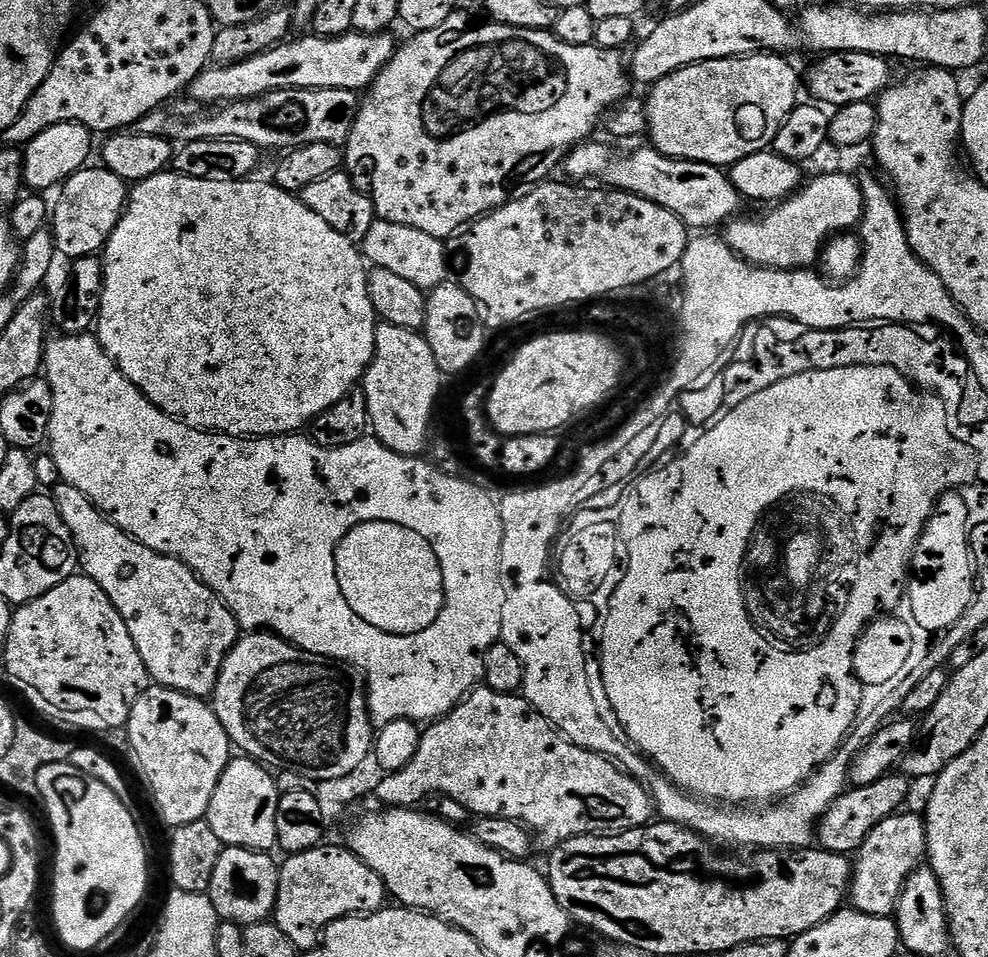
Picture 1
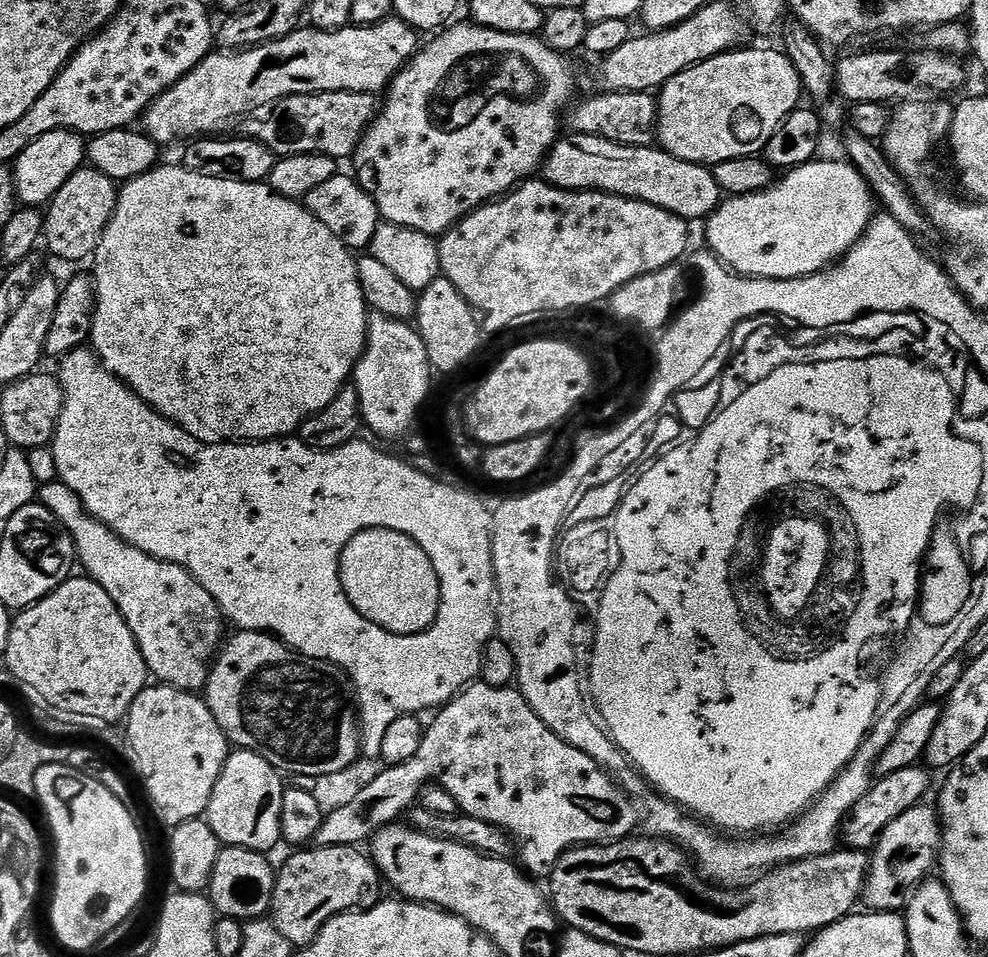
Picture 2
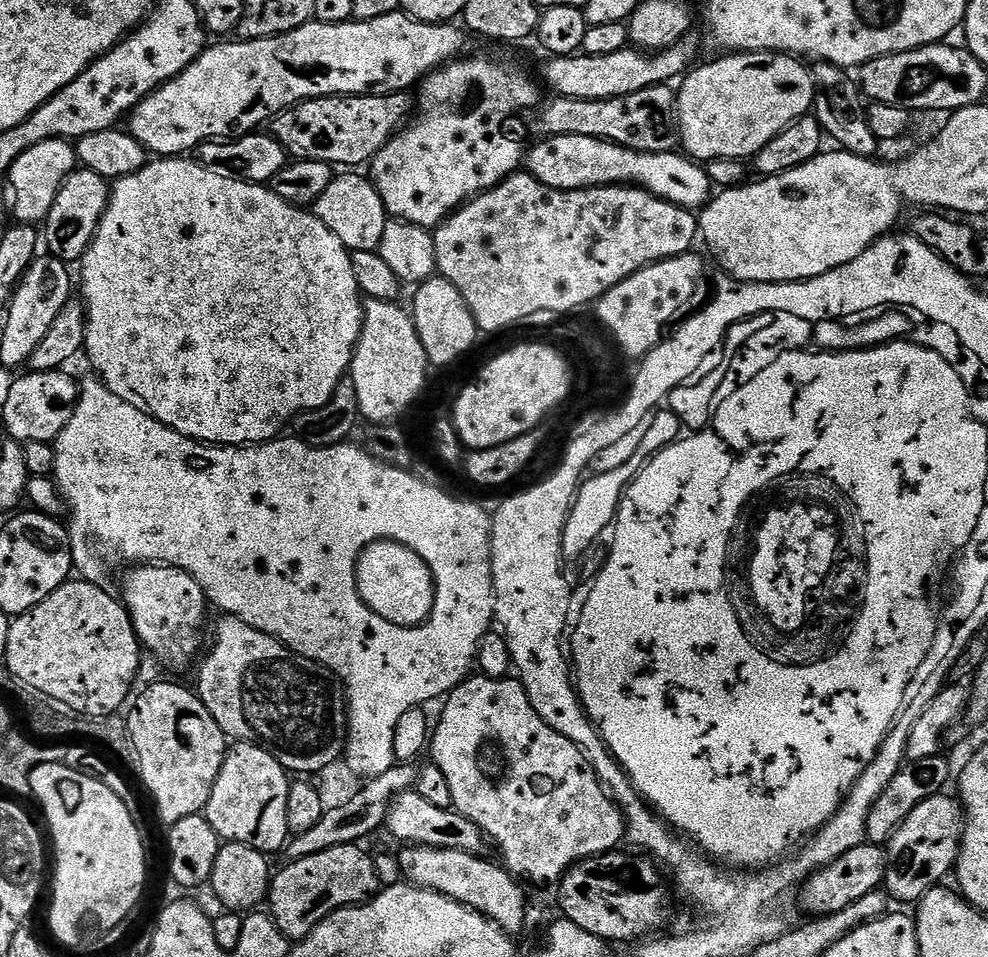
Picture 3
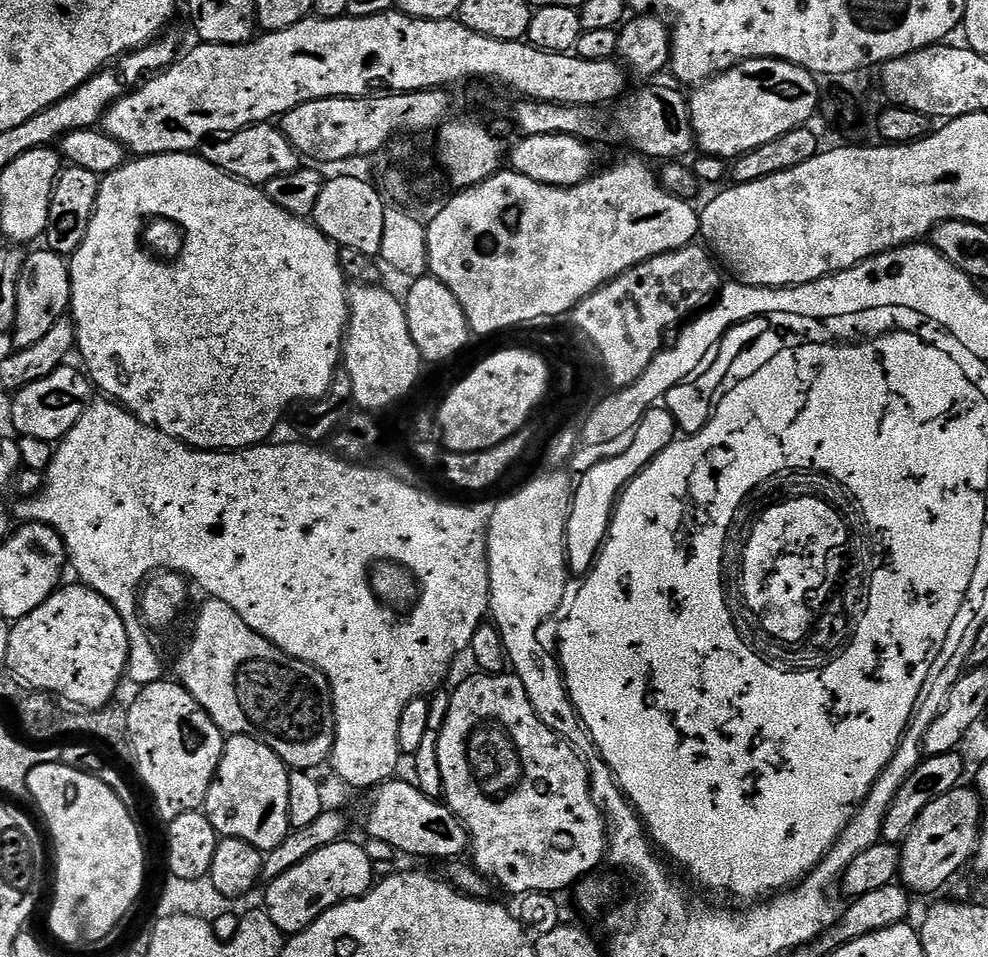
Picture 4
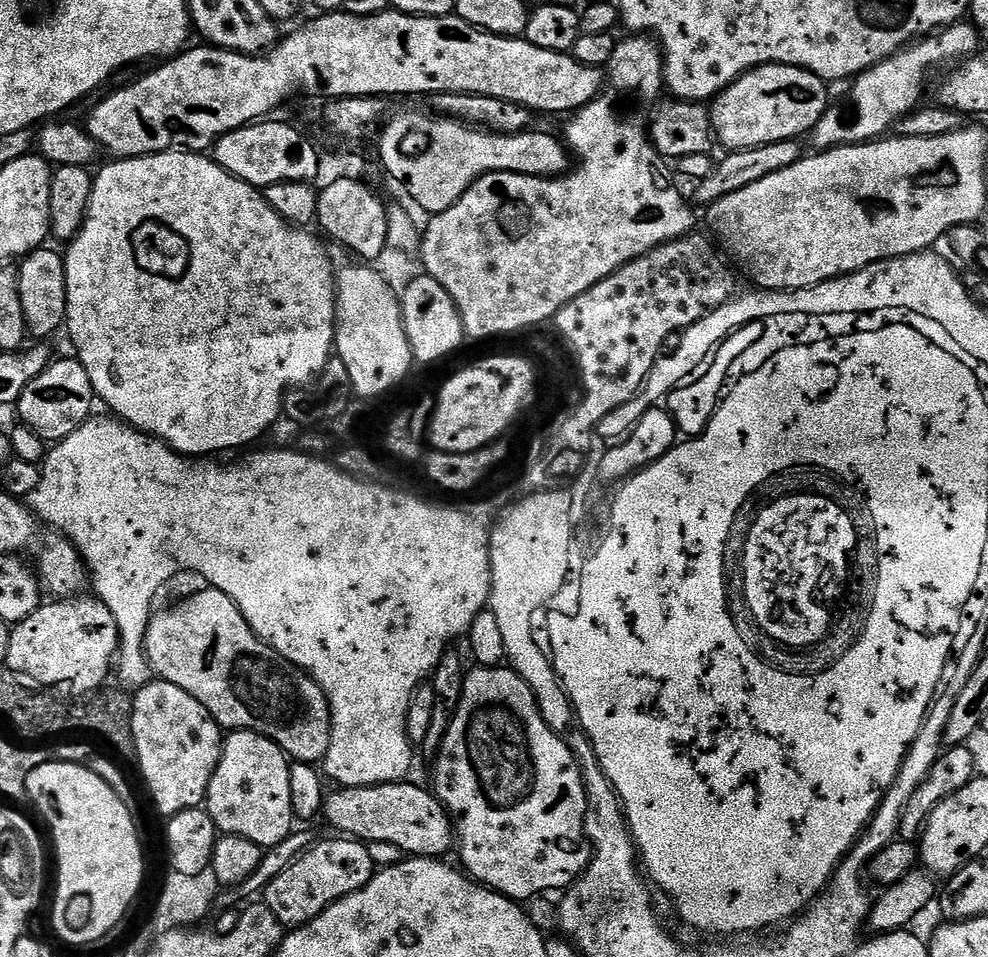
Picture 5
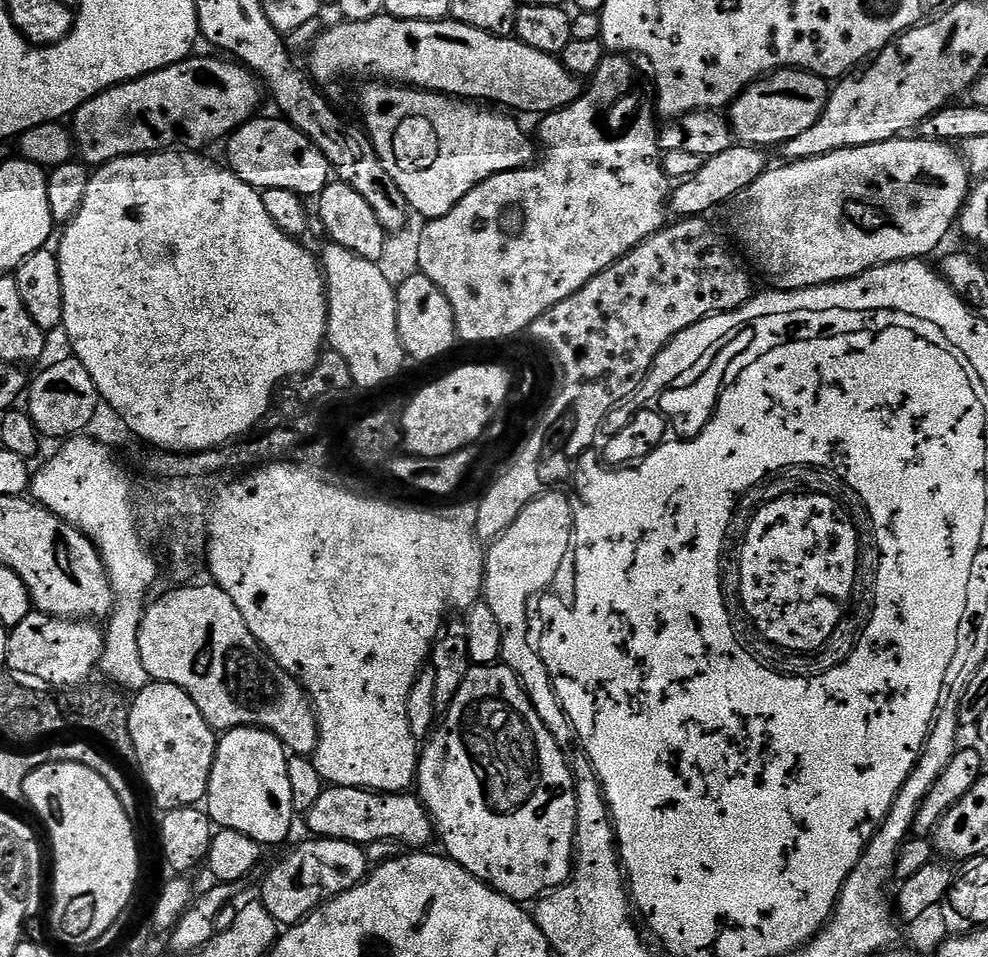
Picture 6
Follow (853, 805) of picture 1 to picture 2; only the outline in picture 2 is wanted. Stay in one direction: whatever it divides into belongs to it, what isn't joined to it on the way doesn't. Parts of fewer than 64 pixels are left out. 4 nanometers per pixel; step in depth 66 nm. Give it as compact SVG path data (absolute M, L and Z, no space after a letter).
M915 764L906 770L894 770L894 774L880 776L879 779L869 787L864 797L852 807L842 825L842 840L849 849L871 850L880 841L882 830L894 822L894 818L902 818L906 810L915 808L917 804L925 799L928 787L932 784L933 773L927 767Z

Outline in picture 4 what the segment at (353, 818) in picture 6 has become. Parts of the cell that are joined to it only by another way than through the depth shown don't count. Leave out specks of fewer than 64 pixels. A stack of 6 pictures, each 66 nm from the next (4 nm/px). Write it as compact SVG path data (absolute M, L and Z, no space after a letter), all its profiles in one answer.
M393 778L371 789L372 801L368 804L368 817L364 824L380 844L389 844L408 856L421 856L424 860L452 862L469 851L470 841L464 823L453 814L447 803L432 800L415 783L408 784Z

